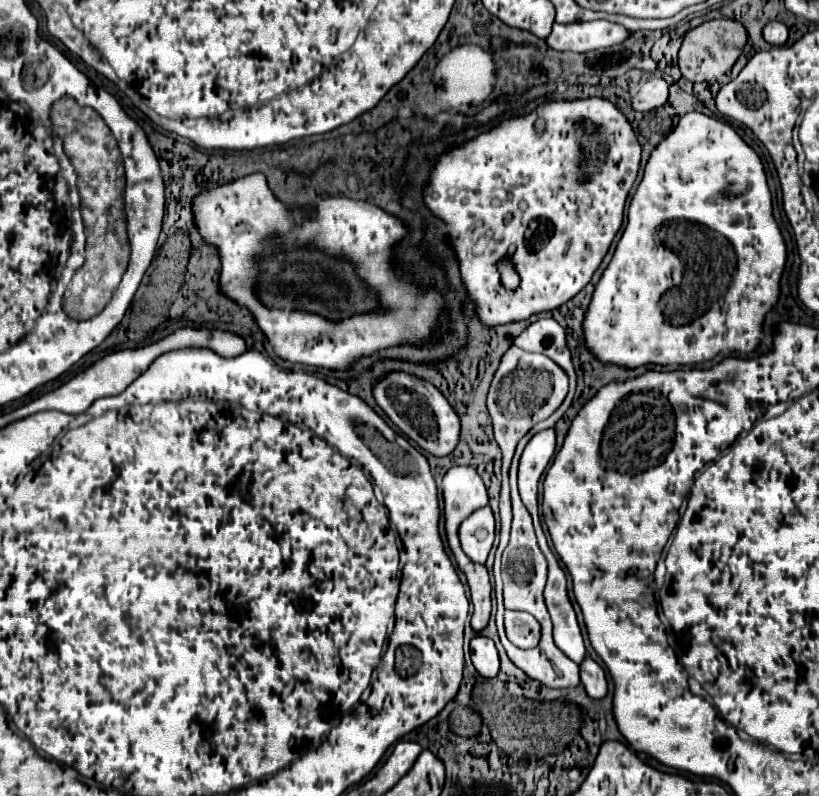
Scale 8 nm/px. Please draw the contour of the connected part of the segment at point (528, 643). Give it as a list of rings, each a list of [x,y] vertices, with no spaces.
[[[506,610],[504,624],[506,624],[506,636],[514,646],[518,646],[522,650],[538,646],[538,642],[540,642],[540,624],[532,614]]]

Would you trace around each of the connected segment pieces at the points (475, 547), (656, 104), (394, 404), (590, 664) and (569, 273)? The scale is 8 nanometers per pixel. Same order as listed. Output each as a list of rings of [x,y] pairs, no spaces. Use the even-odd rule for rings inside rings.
[[[490,506],[472,512],[460,526],[460,542],[466,556],[478,564],[484,564],[494,544],[494,516]]]
[[[652,78],[640,86],[632,96],[632,108],[638,112],[650,112],[660,108],[668,100],[668,84],[662,78]]]
[[[394,372],[374,386],[374,398],[386,416],[420,448],[432,456],[448,456],[454,452],[460,440],[460,418],[436,386],[416,376]]]
[[[586,658],[580,666],[580,678],[582,678],[582,686],[586,688],[588,696],[594,700],[600,700],[606,696],[608,692],[608,682],[606,682],[606,674],[604,670],[592,660]]]
[[[586,98],[586,100],[560,100],[560,102],[550,102],[546,106],[540,106],[538,110],[534,110],[532,114],[526,116],[518,116],[518,118],[510,118],[510,120],[502,120],[502,124],[498,124],[496,128],[492,128],[488,134],[478,136],[476,140],[466,142],[462,148],[458,150],[450,150],[446,154],[442,154],[434,166],[432,178],[428,188],[424,190],[424,200],[426,206],[444,220],[444,226],[450,232],[450,240],[454,242],[456,250],[458,250],[458,260],[460,260],[460,272],[462,272],[462,280],[464,286],[468,290],[468,294],[472,296],[474,304],[476,304],[476,312],[480,314],[480,320],[486,326],[496,326],[496,324],[508,324],[508,322],[518,322],[518,320],[526,320],[532,314],[538,312],[546,312],[546,310],[554,310],[562,304],[566,304],[570,298],[574,298],[590,280],[592,274],[598,270],[598,266],[602,264],[614,236],[618,234],[620,226],[622,226],[622,212],[624,212],[624,204],[626,204],[626,196],[632,188],[632,184],[636,182],[638,170],[640,170],[640,144],[636,138],[636,132],[632,130],[630,122],[624,118],[624,114],[606,98]],[[492,230],[492,236],[488,238],[488,244],[484,246],[482,252],[476,252],[478,242],[482,240],[482,236]],[[508,246],[516,246],[516,254],[514,254],[514,266],[520,274],[520,286],[516,290],[508,290],[502,286],[500,282],[500,274],[496,270],[498,260],[502,260],[502,256],[506,254]]]

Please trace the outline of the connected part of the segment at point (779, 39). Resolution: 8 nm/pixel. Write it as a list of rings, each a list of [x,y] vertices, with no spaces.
[[[768,22],[762,30],[762,36],[772,46],[782,46],[788,40],[788,28],[782,22]]]

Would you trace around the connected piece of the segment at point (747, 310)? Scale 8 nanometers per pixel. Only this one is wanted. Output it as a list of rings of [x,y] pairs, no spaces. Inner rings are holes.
[[[688,112],[686,116],[680,118],[678,126],[658,144],[658,148],[652,152],[644,178],[630,202],[628,208],[628,224],[626,230],[616,246],[614,258],[604,270],[590,308],[584,318],[584,328],[586,328],[586,344],[588,348],[602,360],[602,362],[612,362],[618,366],[626,368],[638,368],[638,366],[662,366],[664,370],[674,370],[676,366],[690,366],[698,362],[708,362],[712,360],[720,350],[728,352],[740,352],[740,354],[750,354],[756,350],[762,338],[762,320],[764,314],[776,304],[778,292],[780,292],[780,274],[784,270],[786,262],[786,246],[782,240],[782,234],[778,230],[778,224],[772,216],[772,196],[766,184],[764,176],[764,166],[758,158],[758,154],[736,134],[736,130],[720,120],[714,120],[702,112]]]

